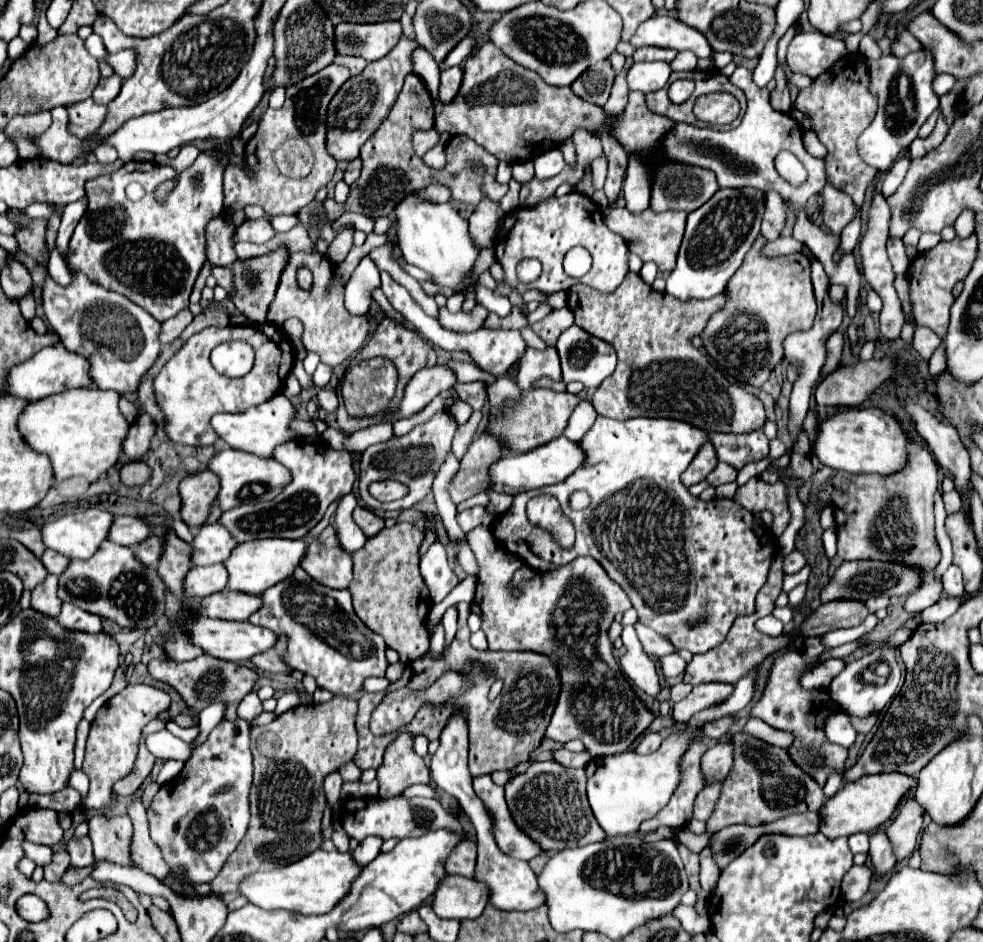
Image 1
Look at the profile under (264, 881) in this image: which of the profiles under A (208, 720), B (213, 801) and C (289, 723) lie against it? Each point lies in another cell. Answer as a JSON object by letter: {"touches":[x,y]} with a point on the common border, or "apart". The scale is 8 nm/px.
{"A":"apart","B":"apart","C":{"touches":[276,867]}}

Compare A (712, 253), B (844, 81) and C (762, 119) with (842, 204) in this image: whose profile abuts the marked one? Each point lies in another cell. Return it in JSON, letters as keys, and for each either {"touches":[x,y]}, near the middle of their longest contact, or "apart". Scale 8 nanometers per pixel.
{"A":"apart","B":{"touches":[844,193]},"C":{"touches":[831,233]}}

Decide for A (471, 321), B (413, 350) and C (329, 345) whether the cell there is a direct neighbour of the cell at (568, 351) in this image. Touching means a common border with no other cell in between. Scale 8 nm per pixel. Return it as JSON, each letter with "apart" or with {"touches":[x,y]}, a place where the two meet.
{"A":"apart","B":"apart","C":"apart"}

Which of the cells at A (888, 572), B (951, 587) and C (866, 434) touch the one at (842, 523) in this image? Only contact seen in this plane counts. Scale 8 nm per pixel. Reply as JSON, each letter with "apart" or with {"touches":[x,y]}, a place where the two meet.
{"A":{"touches":[890,562]},"B":{"touches":[942,586]},"C":{"touches":[881,473]}}

